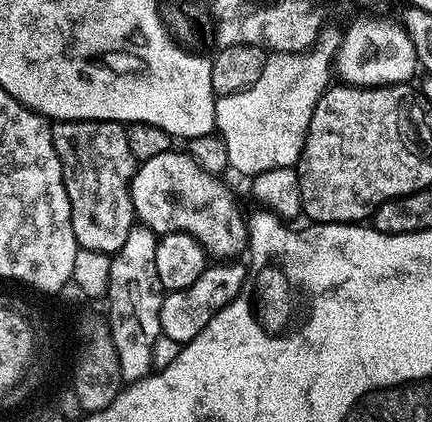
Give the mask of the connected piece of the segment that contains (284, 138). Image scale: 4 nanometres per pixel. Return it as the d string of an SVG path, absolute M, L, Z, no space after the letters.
M324 21L318 30L317 40L308 50L299 53L277 53L272 51L262 68L261 77L255 84L241 93L220 95L215 102L215 127L226 144L230 169L252 178L256 174L277 167L294 167L304 148L309 121L317 100L328 89L333 74L333 63L342 38L342 25Z

